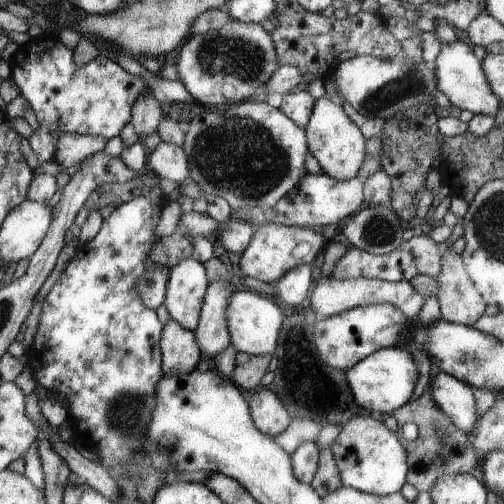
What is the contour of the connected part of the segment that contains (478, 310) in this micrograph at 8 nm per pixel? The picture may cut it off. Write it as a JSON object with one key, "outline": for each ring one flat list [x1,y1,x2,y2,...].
{"outline":[[450,246,442,257,442,273,436,278,439,290,435,298,440,303,441,318,456,324,472,327,473,324,484,315,487,304,483,301,475,284,466,272,466,265,461,255,451,252]]}

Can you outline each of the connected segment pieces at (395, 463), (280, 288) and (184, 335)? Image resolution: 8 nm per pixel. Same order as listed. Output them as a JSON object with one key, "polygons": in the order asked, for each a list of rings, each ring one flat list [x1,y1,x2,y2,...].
{"polygons":[[[360,415,352,418,329,447,341,474,341,484,345,487,368,494,389,495,400,491,407,482,409,466,406,450,398,436,378,420]],[[312,264,298,265,290,272,284,273,280,280,272,282,275,288,273,297,279,298,280,302,288,306,300,306,312,288,312,280]],[[170,319,162,333,163,371,166,375,191,373,202,359,193,332]]]}

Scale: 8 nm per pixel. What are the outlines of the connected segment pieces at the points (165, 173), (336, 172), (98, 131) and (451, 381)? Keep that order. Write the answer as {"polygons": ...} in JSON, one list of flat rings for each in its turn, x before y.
{"polygons":[[[161,141,147,157,148,170,152,170,159,178,179,184,190,180,188,159,181,146]],[[323,96,313,106,310,120,306,125,307,142,310,154,317,160,324,174,340,181,349,181,359,177,366,160,366,140,363,131,352,122,348,109,344,108,340,99]],[[45,32,19,45,8,65,10,78,31,105,39,122,29,143,40,163,53,160,60,133,103,136,107,142,118,136,123,126,131,122,135,102,152,91,140,77,127,72,104,53,84,66,77,66,74,50]],[[442,370,434,377,431,384,429,389,433,401,448,418,451,418,452,424,471,436,477,420,481,417,476,410,474,386,460,382]]]}

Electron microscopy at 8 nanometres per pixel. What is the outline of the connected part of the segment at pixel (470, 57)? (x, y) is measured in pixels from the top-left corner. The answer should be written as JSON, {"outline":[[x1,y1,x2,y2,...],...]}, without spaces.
{"outline":[[458,39,443,44,434,64,438,90,442,91,456,108,460,108,460,111,469,110,474,115,476,113,496,115,501,100,492,92,481,67,481,60,476,58,472,48]]}

